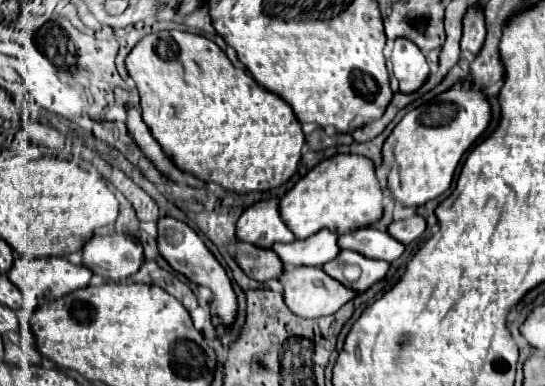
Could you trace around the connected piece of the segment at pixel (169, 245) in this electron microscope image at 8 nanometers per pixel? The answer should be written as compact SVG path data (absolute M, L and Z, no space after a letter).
M162 215L156 223L158 227L158 237L156 237L156 243L158 243L158 251L160 255L170 263L170 267L178 273L182 273L184 277L188 277L192 283L196 285L204 285L212 291L214 299L212 299L212 307L220 313L222 321L226 325L230 325L236 317L236 295L234 295L234 289L230 285L230 279L224 271L224 267L216 261L216 257L206 249L206 245L202 243L202 239L198 237L198 233L184 221L178 221L174 217L168 217L168 215Z

